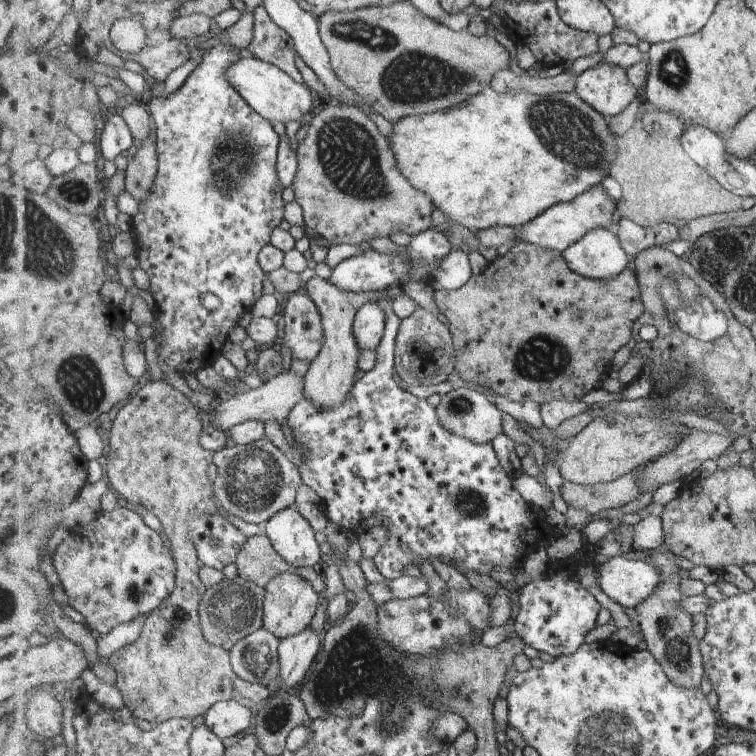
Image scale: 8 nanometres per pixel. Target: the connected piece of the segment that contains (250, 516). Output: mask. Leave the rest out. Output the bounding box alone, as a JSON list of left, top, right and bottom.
[215,439,304,523]

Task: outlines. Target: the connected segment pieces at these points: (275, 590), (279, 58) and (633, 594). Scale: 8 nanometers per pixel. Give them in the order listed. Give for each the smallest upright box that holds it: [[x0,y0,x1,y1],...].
[[263,570,322,640],[247,5,303,83],[597,553,664,607]]

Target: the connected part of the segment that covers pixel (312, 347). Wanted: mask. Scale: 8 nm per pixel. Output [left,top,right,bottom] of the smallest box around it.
[283,290,324,363]

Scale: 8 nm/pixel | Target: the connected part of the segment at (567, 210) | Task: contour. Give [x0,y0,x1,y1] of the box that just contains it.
[516,185,617,251]

